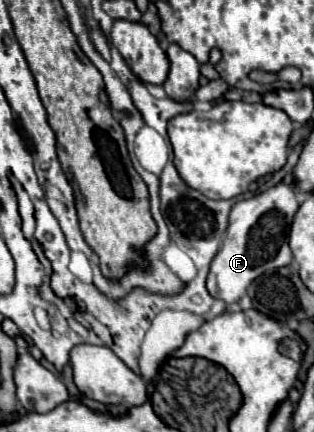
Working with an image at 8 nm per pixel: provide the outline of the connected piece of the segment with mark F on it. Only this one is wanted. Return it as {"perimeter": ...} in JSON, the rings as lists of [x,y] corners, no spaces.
{"perimeter":[[[280,181],[278,185],[250,199],[242,199],[234,203],[222,249],[214,257],[208,279],[206,279],[206,287],[212,297],[232,305],[246,293],[246,287],[264,271],[278,269],[292,261],[288,233],[290,233],[290,221],[294,219],[294,213],[298,211],[296,195],[298,195],[298,189],[294,181],[290,183]]]}

